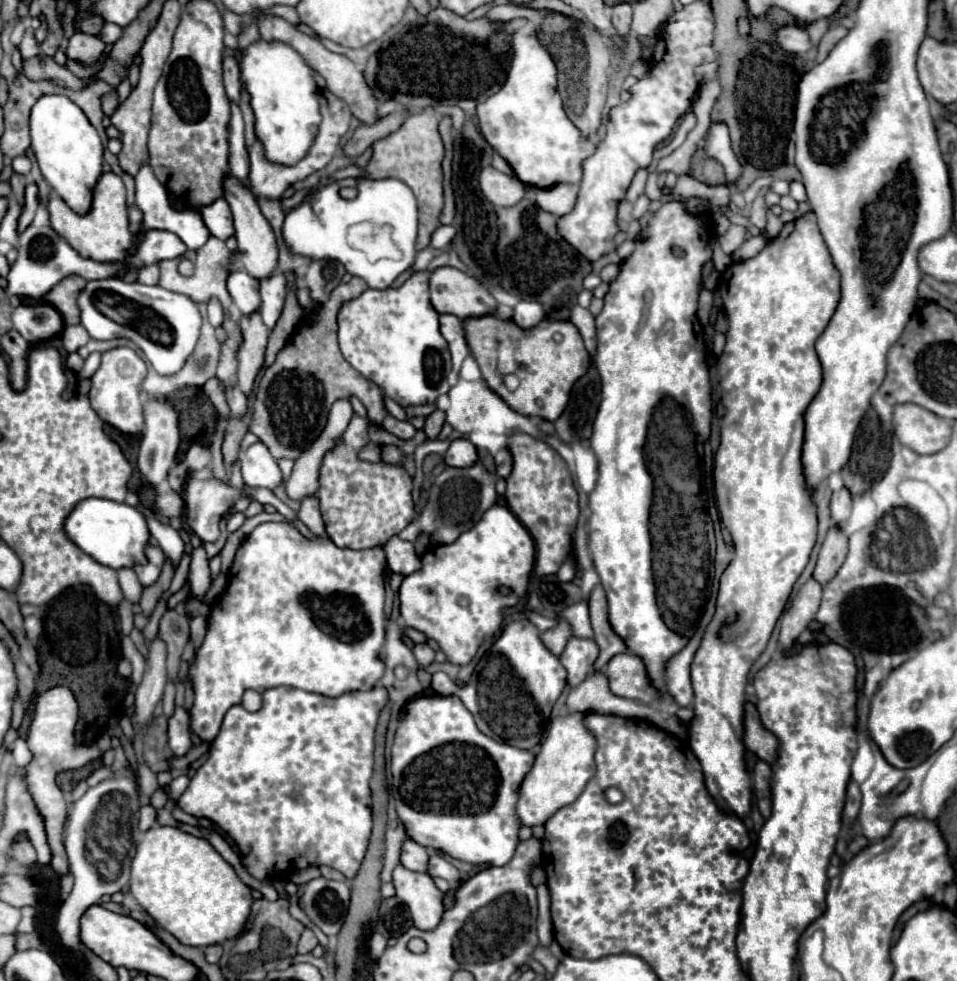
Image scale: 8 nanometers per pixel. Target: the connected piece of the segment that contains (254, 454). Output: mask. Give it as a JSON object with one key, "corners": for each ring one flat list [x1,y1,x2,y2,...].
{"corners":[[264,443,250,445,240,457,242,477,248,487,268,487,274,489,282,483,282,473,276,459,270,455]]}

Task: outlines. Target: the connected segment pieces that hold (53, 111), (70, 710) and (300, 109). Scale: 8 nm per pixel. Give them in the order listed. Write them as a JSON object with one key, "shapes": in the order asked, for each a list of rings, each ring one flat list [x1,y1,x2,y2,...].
{"shapes":[[[42,95,30,113,30,135,32,135,32,151,38,159,40,171,50,187,68,203,68,207,76,213,86,213,92,203,92,189,102,173,102,141,98,131,88,123,88,117,80,107,70,101,66,95]],[[54,687,48,689,46,693,38,695,36,699,36,711,34,719,26,737,28,749,32,751,32,761,24,767,24,781,28,785,28,793,34,799,34,805,38,813,44,817,44,829,48,837,48,845,52,851,52,869,60,875,68,871,66,863,66,851,62,845,62,825,66,819,66,801,62,797,62,791,56,785,56,775,66,769,78,769,84,767,86,763,98,759,102,753,98,747,92,745,76,745,74,743,74,725,78,721,78,705,68,687]],[[258,39,258,41,250,43,246,49,242,49,238,65,240,65,240,85,250,95,250,107,254,111,254,131,256,131,256,139,264,147,264,157,270,163,288,165,288,167,296,165,310,151,310,147,318,135,320,121,322,121,320,103,318,103,318,85,314,81,316,71,288,43,264,41,264,39]]]}

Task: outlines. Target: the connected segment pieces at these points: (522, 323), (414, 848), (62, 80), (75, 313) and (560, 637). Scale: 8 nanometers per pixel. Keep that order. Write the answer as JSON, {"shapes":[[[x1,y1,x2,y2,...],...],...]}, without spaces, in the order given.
{"shapes":[[[520,301,514,307,514,323,522,329,532,329,536,327,542,319,544,319,544,309,540,307,540,303,528,303,528,301]],[[406,839,402,843,402,855,400,855,400,863,410,869,410,871,420,871,426,873,428,867,428,853,424,847,420,847,418,843,414,843,412,839]],[[36,55,36,57,30,57,30,59,22,59,22,67,24,67,24,75,28,79,36,79,36,81,52,79,52,81,56,81,60,85,70,87,70,89,80,89,80,87,86,85,82,79,78,79,64,65,58,65,54,61,54,57]],[[68,275,58,285,54,285,50,293,42,297,46,303,50,303,52,307,60,311,66,325,80,321,80,311,76,307,76,295,80,293,80,289,84,289,84,283,86,281,80,275]],[[558,617,558,625,556,625,556,627,552,627,552,629,548,629,548,631,542,633,544,645,546,645,554,655,560,655,560,653,566,649,566,643,568,643,570,637,572,637,572,627,570,627,570,623,568,623,566,619,562,619,562,617]]]}

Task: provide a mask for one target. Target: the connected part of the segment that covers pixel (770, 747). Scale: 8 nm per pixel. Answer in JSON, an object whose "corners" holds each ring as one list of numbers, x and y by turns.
{"corners":[[746,703,746,713,744,713,744,745,770,765,776,763,778,759,780,741,772,731,768,731,762,725,760,715,752,703]]}

